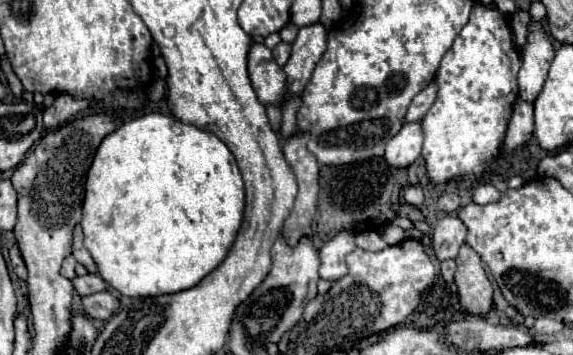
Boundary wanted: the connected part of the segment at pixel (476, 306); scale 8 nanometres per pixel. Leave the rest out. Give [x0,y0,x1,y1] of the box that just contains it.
[456,244,492,316]

